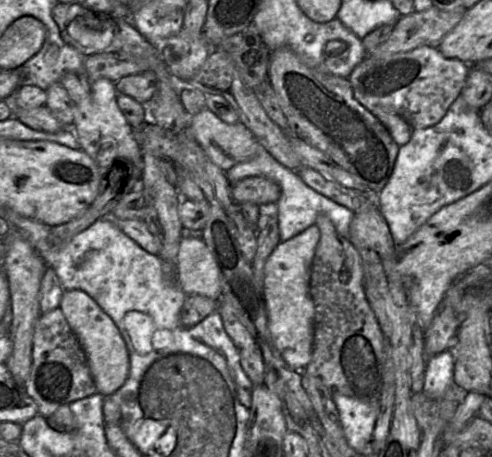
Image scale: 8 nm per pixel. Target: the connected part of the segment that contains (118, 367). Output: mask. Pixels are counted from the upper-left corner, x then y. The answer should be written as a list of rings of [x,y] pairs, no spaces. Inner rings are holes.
[[[64,290],[60,309],[86,354],[97,392],[103,396],[114,394],[126,382],[130,371],[128,349],[117,326],[97,302],[82,290]]]

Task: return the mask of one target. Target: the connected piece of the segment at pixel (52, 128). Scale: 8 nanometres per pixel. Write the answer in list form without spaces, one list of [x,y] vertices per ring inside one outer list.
[[[16,93],[5,100],[13,116],[33,130],[55,133],[61,129],[68,129],[51,113],[48,107],[25,109],[18,106]]]

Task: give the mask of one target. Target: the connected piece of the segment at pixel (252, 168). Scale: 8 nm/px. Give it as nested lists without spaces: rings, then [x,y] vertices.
[[[260,147],[255,157],[233,165],[226,170],[225,174],[231,188],[241,179],[253,175],[262,175],[272,178],[280,185],[281,197],[275,204],[279,212],[280,241],[288,240],[316,224],[316,218],[320,213],[327,215],[337,231],[341,235],[349,238],[350,224],[354,217],[354,212],[309,187],[296,171],[282,165],[263,147]]]

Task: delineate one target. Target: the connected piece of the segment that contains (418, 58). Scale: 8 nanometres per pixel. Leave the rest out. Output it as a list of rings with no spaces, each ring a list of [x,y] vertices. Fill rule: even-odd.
[[[420,46],[383,58],[366,56],[347,77],[355,98],[375,117],[378,112],[401,116],[412,128],[434,126],[461,94],[470,64],[445,58],[437,48]]]

